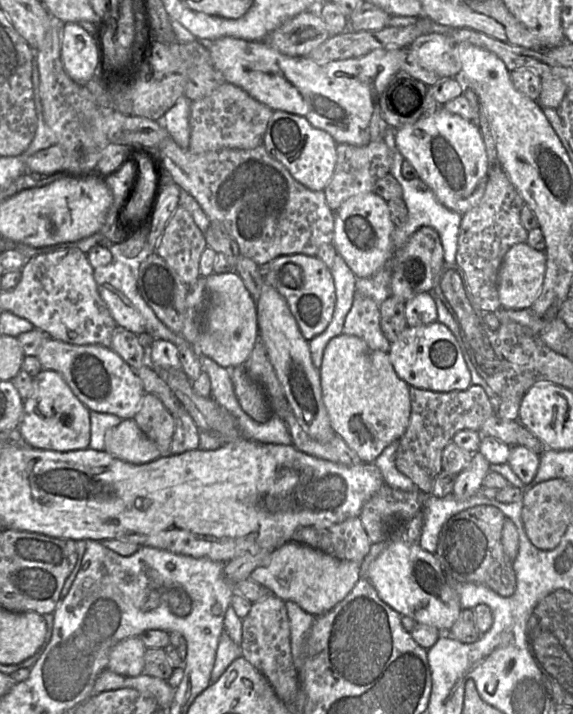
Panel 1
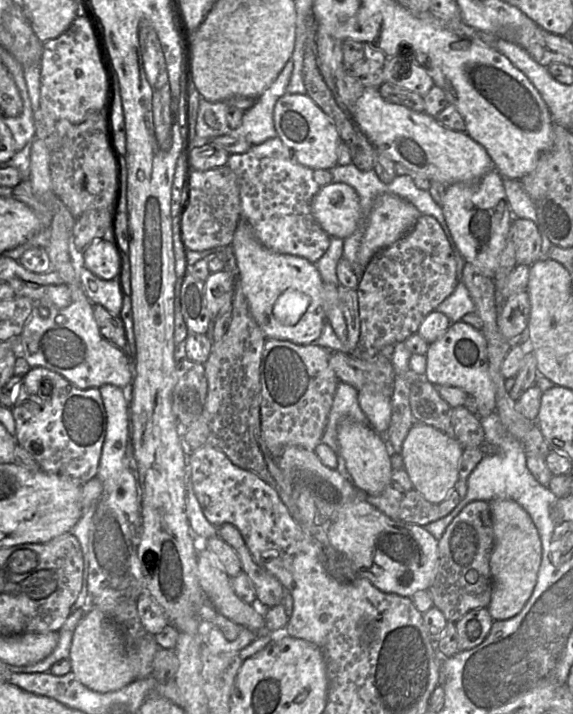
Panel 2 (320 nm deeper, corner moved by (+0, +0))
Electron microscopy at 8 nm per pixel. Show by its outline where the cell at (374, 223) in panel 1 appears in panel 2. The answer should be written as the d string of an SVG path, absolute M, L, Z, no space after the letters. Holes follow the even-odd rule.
M342 182L322 187L311 202L312 214L330 236L346 239L357 229L361 219L356 190Z

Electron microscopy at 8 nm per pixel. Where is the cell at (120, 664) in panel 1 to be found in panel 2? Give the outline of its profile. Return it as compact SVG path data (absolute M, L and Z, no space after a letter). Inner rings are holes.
M91 608L76 626L69 653L71 671L92 691L106 693L124 688L136 680L120 628L100 609Z

